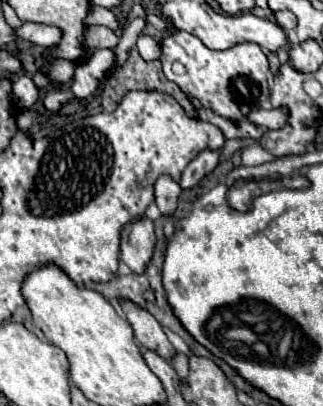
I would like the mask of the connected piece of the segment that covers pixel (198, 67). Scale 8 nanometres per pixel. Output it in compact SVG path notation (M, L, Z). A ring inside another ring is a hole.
M174 32L162 40L162 66L164 76L178 84L180 90L188 98L200 100L204 108L214 110L218 116L228 118L232 122L248 118L252 110L258 110L270 96L268 90L268 58L262 52L260 46L254 46L250 42L238 44L228 50L210 50L206 48L200 38L188 34L188 32ZM174 62L180 62L184 66L184 74L176 74L172 70Z

